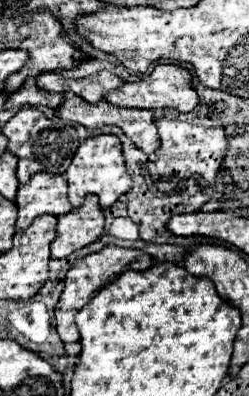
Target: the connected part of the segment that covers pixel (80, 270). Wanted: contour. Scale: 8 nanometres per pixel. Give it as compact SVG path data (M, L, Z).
M108 245L98 253L92 253L80 261L74 261L70 271L66 273L64 279L64 291L60 295L60 301L56 305L56 331L60 335L60 339L64 343L72 343L78 341L78 327L74 323L74 315L104 287L108 285L114 277L118 277L120 273L132 269L132 271L146 271L152 265L152 257L146 255L144 251L138 249L124 249L124 247L116 247L116 245Z

